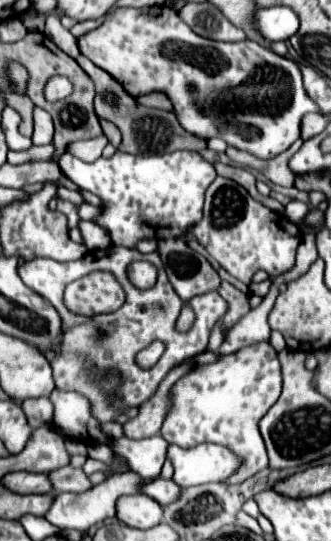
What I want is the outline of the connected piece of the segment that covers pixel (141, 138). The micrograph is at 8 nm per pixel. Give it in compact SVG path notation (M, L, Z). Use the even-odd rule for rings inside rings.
M82 56L82 68L84 72L94 80L96 84L96 114L98 118L104 118L112 122L120 132L122 132L122 146L124 152L128 154L142 154L142 156L152 156L152 154L166 154L166 152L176 152L176 150L192 150L200 152L204 148L204 140L198 136L188 134L176 120L174 112L164 112L172 110L172 102L168 100L166 94L162 92L152 92L140 98L132 98L112 76L104 74L102 68L94 66L88 58ZM142 104L142 106L140 106ZM150 106L150 108L144 108ZM160 108L160 110L156 110Z

